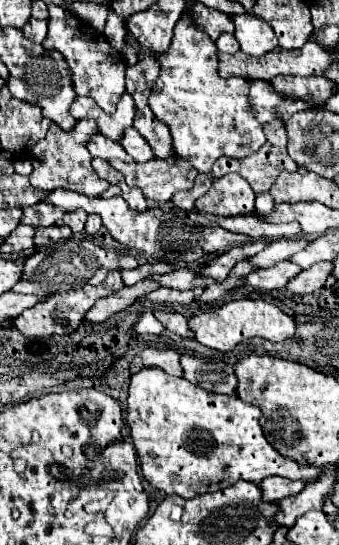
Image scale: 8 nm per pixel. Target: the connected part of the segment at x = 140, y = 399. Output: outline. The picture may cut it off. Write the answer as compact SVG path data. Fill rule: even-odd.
M144 368L130 378L130 396L128 396L128 426L130 436L136 446L140 468L144 478L166 494L178 494L188 500L204 492L224 490L238 480L260 484L268 476L284 476L290 480L312 482L318 478L320 468L306 466L300 468L294 460L280 456L264 438L260 428L260 408L244 404L238 396L226 396L216 392L206 392L200 386L190 384L186 378L166 376L160 368Z

